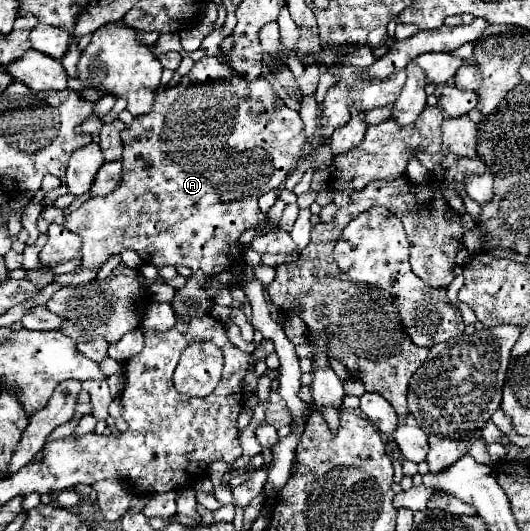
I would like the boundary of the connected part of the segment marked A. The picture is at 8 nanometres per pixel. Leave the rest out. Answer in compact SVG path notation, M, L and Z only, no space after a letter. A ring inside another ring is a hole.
M203 57L201 61L197 61L193 65L193 69L189 71L187 77L182 77L175 87L167 87L165 91L157 93L153 109L147 115L139 115L129 127L125 127L121 131L121 137L123 137L123 181L119 183L119 187L113 193L109 193L105 197L91 197L89 201L85 201L79 209L69 213L67 221L65 221L65 229L77 233L81 237L81 241L83 241L79 267L83 267L83 269L101 269L109 261L109 257L119 255L123 249L137 251L141 261L149 263L149 265L157 265L157 267L185 265L189 269L193 269L193 275L189 277L185 287L181 287L176 291L176 295L171 302L175 315L177 317L179 315L207 315L211 311L211 307L213 307L213 297L215 297L215 291L219 287L243 285L243 281L245 281L243 275L241 275L243 257L239 257L243 253L243 249L237 243L237 239L245 229L251 229L251 227L259 225L259 221L261 221L261 213L257 213L259 211L257 209L259 195L281 187L285 177L287 177L287 173L289 173L289 169L295 167L295 163L299 159L299 147L303 145L303 123L301 123L297 111L287 109L283 101L277 101L277 93L275 93L275 89L269 85L269 81L265 77L259 77L253 83L253 87L247 87L247 85L243 85L243 79L237 79L237 75L233 75L233 71L221 59ZM189 299L193 299L197 305L185 305Z

